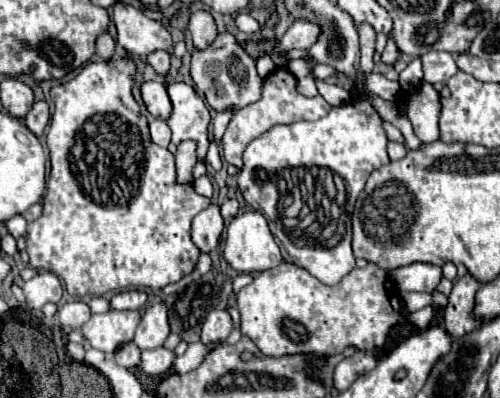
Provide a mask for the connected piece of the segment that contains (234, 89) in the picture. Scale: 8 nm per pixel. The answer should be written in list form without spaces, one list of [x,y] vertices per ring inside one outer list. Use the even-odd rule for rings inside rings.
[[[229,32],[219,34],[215,38],[215,42],[211,46],[207,46],[207,50],[193,48],[193,52],[191,52],[191,78],[193,78],[195,86],[201,88],[207,102],[217,112],[225,110],[227,106],[235,106],[239,110],[251,102],[257,102],[261,96],[261,86],[263,86],[263,78],[257,76],[255,62],[243,50],[243,46],[239,46],[239,40]]]

